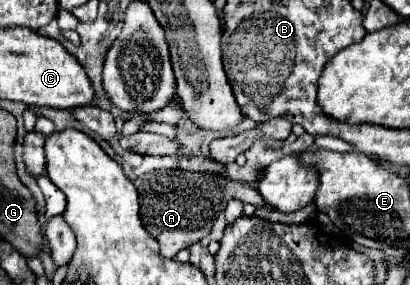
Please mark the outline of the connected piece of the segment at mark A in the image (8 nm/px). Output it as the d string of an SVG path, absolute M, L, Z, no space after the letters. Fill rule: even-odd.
M155 170L135 180L135 188L139 192L139 214L143 226L149 230L153 238L161 244L161 256L175 258L175 254L183 248L205 238L219 216L225 210L227 202L239 198L241 202L249 202L257 206L263 202L255 188L245 182L229 180L229 178L215 178L213 174L203 172L185 172L185 170Z

